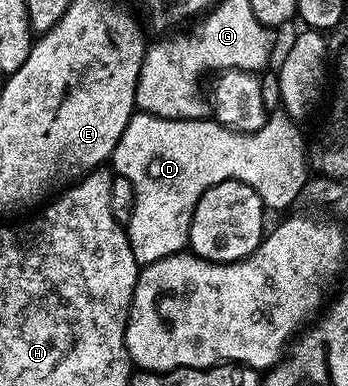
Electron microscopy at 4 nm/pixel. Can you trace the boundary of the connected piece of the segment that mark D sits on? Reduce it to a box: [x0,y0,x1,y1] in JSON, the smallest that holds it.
[110,110,311,266]

